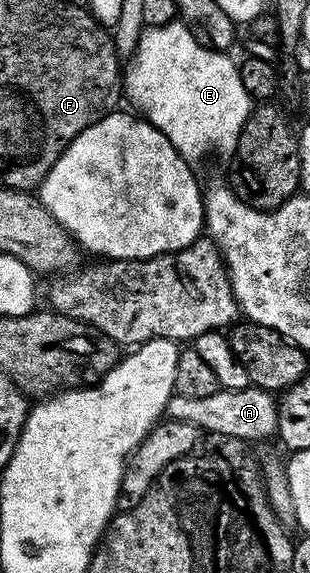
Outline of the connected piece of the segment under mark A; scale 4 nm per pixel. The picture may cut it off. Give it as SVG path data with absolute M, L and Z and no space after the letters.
M251 386L240 390L222 388L216 394L208 394L208 398L188 398L175 394L170 397L165 415L172 420L192 422L192 426L211 436L231 436L253 442L277 433L278 409L279 401L271 393Z

